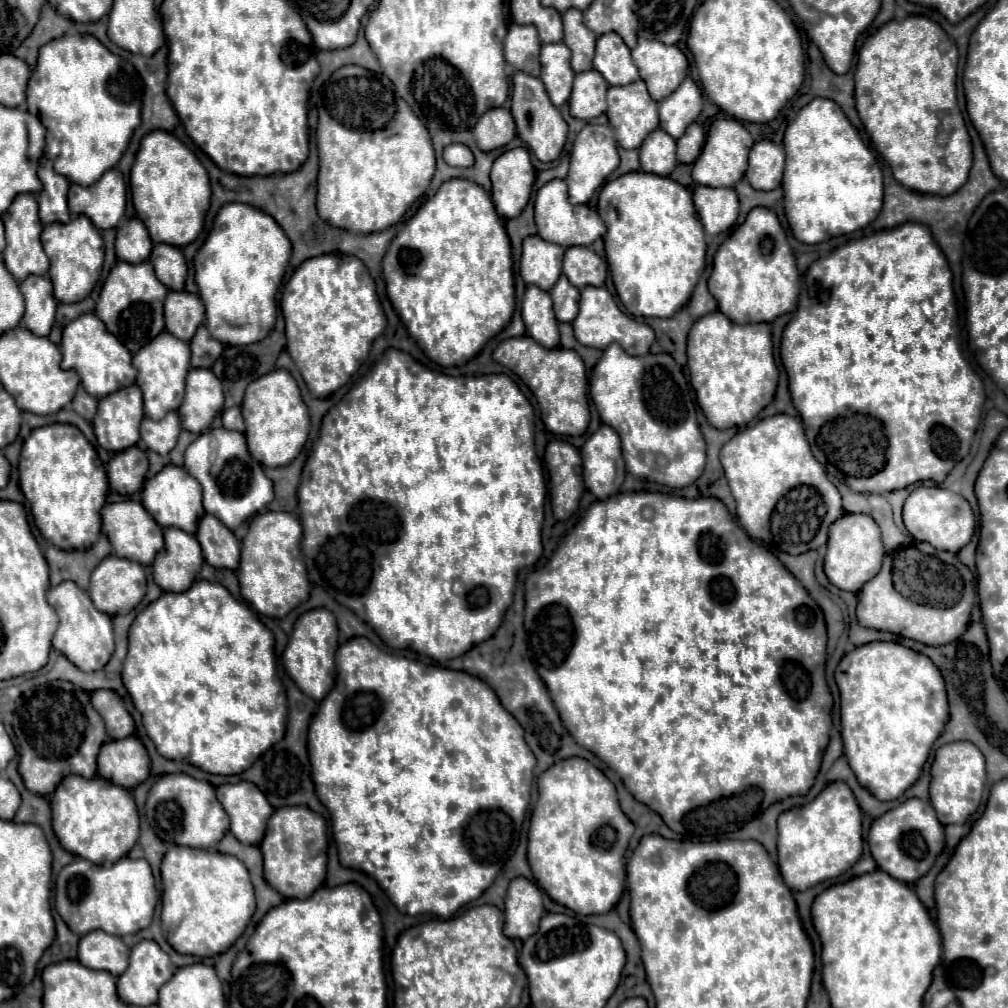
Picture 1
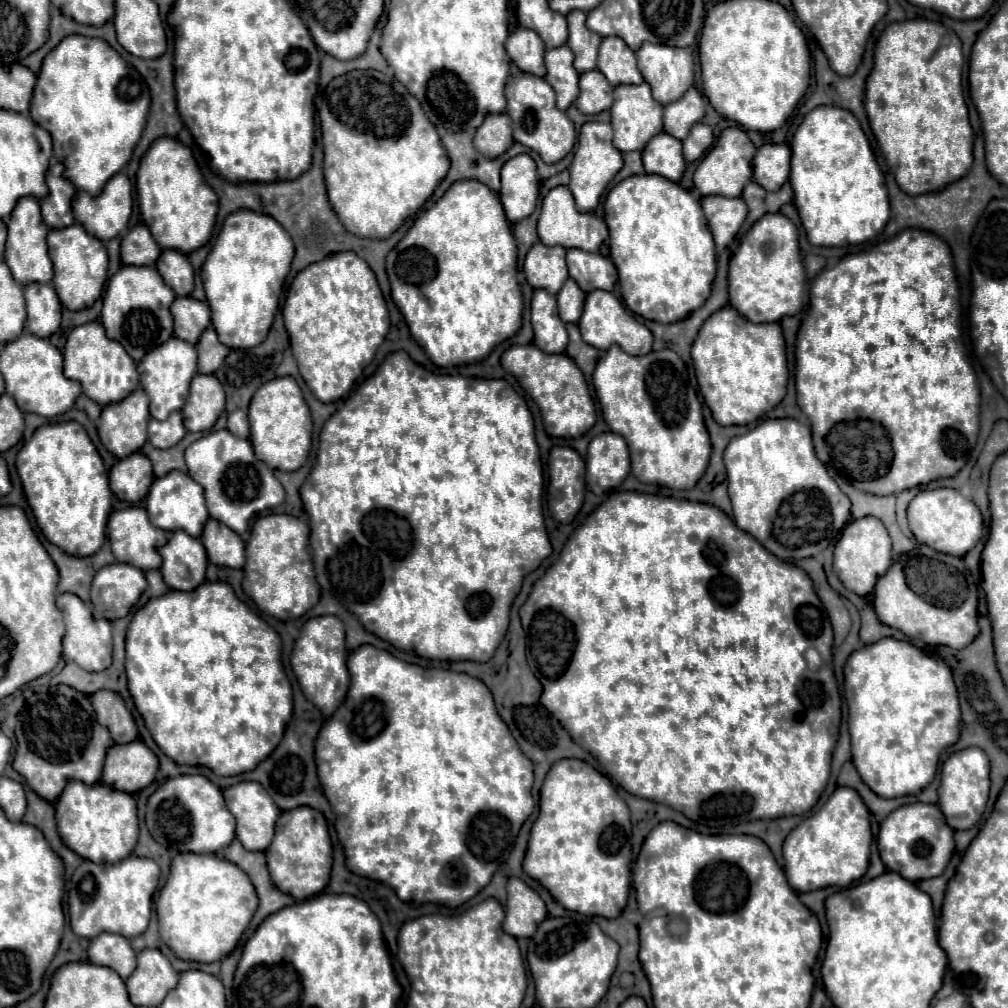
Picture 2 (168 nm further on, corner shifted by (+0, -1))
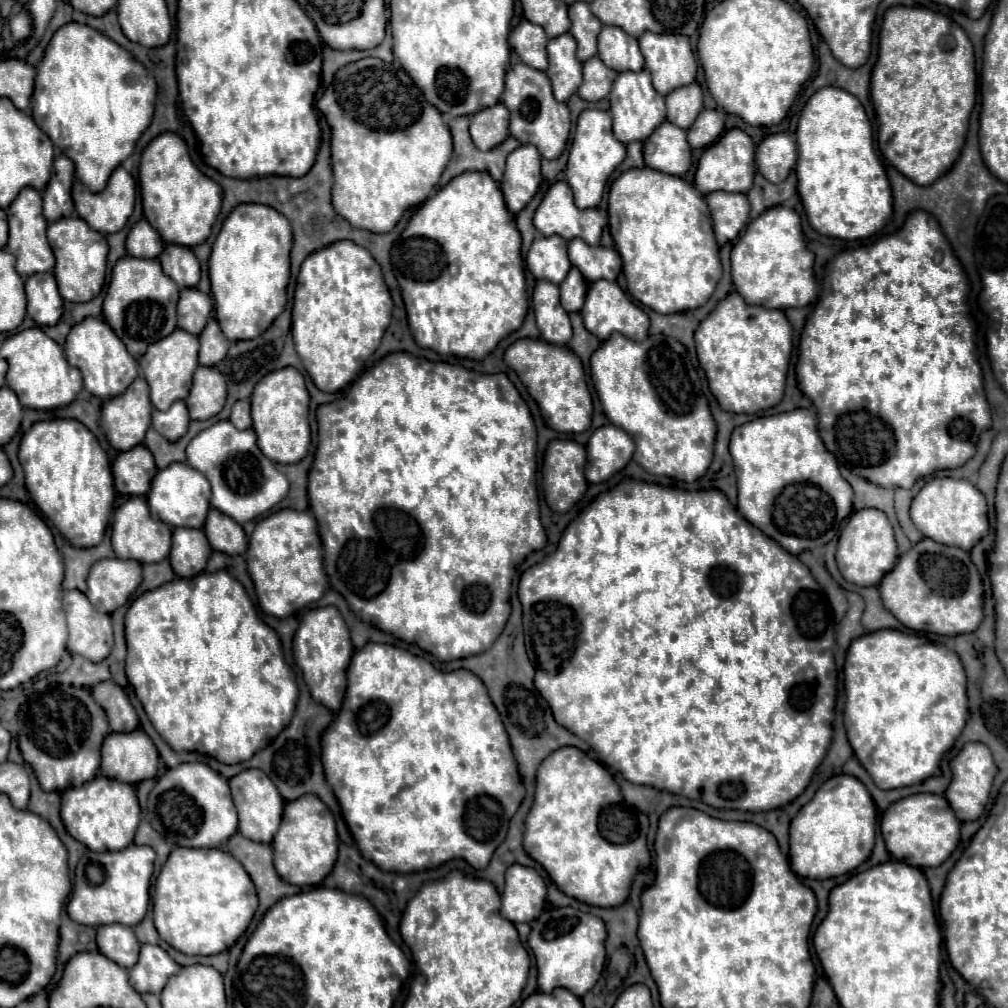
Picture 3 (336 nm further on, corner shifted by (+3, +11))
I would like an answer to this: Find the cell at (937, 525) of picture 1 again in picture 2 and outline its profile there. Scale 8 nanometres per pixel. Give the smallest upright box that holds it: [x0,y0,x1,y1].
[908,489,984,557]

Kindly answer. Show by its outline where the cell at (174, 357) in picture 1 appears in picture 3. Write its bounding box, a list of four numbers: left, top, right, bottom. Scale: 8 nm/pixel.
[139,331,199,411]

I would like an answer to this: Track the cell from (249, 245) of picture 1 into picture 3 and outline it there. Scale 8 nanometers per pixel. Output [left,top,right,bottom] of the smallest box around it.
[209,203,293,341]

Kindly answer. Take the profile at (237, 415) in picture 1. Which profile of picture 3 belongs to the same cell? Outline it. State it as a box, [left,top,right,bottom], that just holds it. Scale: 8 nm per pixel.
[229,399,251,429]

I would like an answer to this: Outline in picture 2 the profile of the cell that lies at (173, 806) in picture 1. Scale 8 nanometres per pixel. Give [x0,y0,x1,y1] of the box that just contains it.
[146,775,234,853]

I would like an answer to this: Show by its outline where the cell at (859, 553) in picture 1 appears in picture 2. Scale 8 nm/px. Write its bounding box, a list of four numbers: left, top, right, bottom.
[834,517,892,597]

